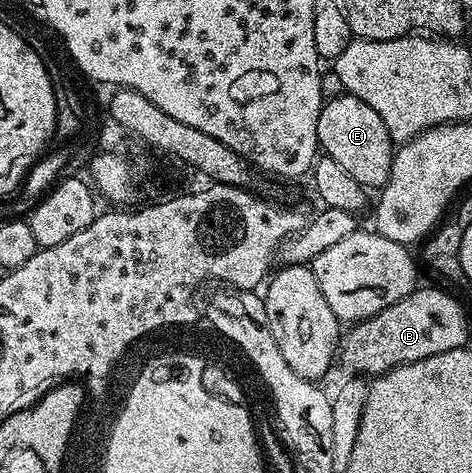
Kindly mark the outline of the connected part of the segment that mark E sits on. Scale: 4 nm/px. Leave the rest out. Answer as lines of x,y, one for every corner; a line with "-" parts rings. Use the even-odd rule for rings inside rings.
339,92
336,98
328,97
321,108
321,116
317,120
317,140
320,151
326,157
337,160
353,180
363,187
382,188
389,180
393,143
391,133
385,128
385,122
365,100
357,100
357,96

